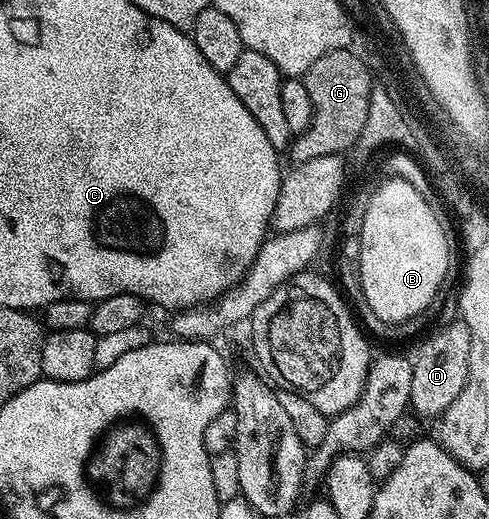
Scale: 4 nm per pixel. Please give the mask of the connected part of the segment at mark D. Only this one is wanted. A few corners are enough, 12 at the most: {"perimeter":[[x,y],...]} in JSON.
{"perimeter":[[461,318],[412,356],[412,414],[440,417],[467,381]]}

